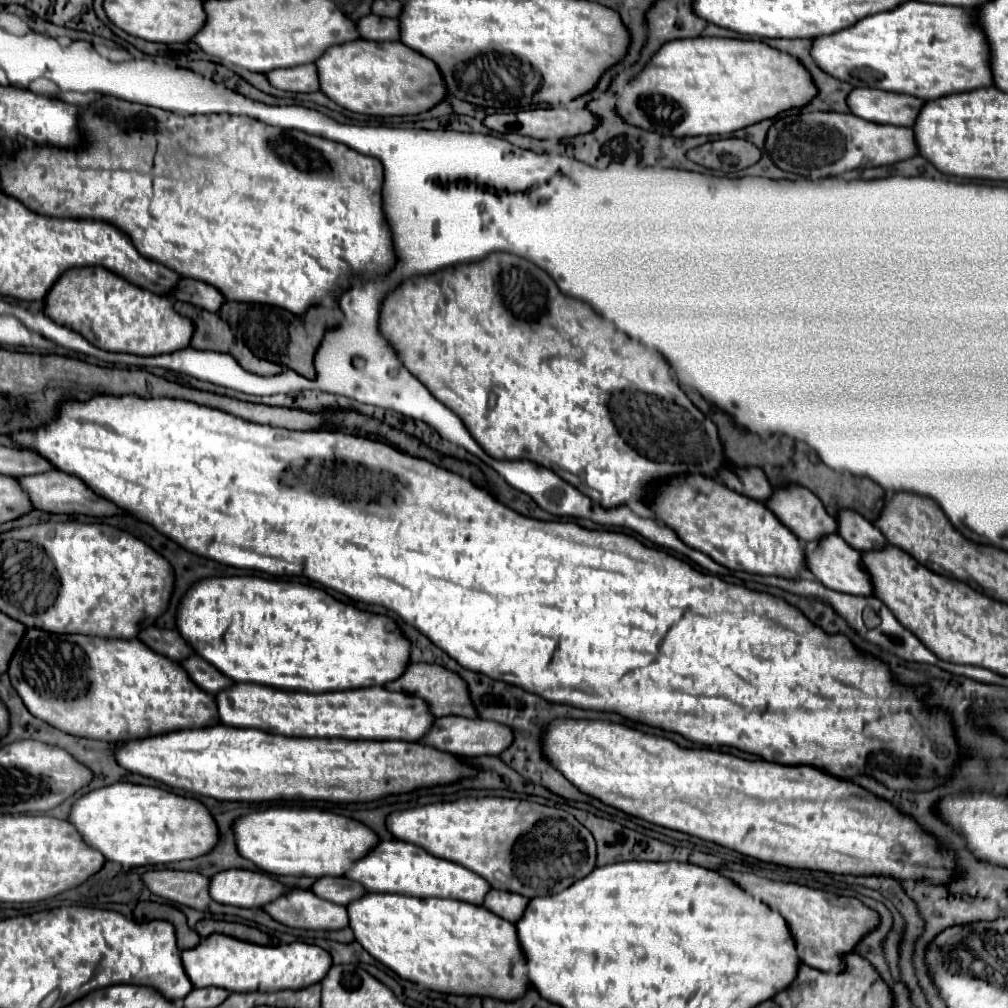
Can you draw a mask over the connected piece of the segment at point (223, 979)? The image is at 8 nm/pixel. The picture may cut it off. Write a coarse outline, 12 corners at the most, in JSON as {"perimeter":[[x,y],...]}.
{"perimeter":[[211,934],[181,960],[195,988],[301,990],[333,964],[305,942]]}

